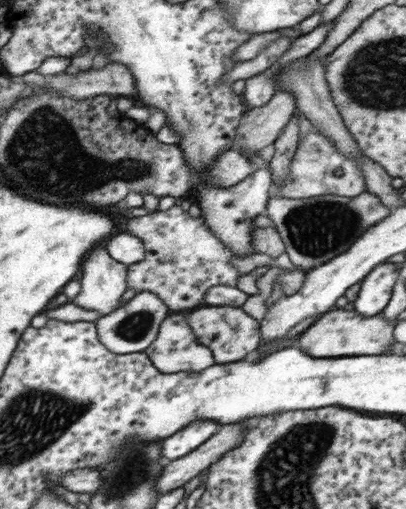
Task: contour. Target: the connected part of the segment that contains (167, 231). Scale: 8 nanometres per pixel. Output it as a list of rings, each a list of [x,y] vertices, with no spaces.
[[[173,205],[167,211],[155,211],[143,215],[143,217],[131,217],[127,220],[127,233],[138,237],[143,244],[144,256],[138,263],[127,265],[126,284],[129,289],[135,289],[135,293],[140,291],[150,291],[175,312],[188,312],[201,306],[205,300],[205,293],[214,285],[235,286],[235,279],[239,277],[238,271],[228,261],[234,254],[229,246],[218,236],[215,236],[209,224],[203,216],[189,217],[187,212],[180,207]]]

